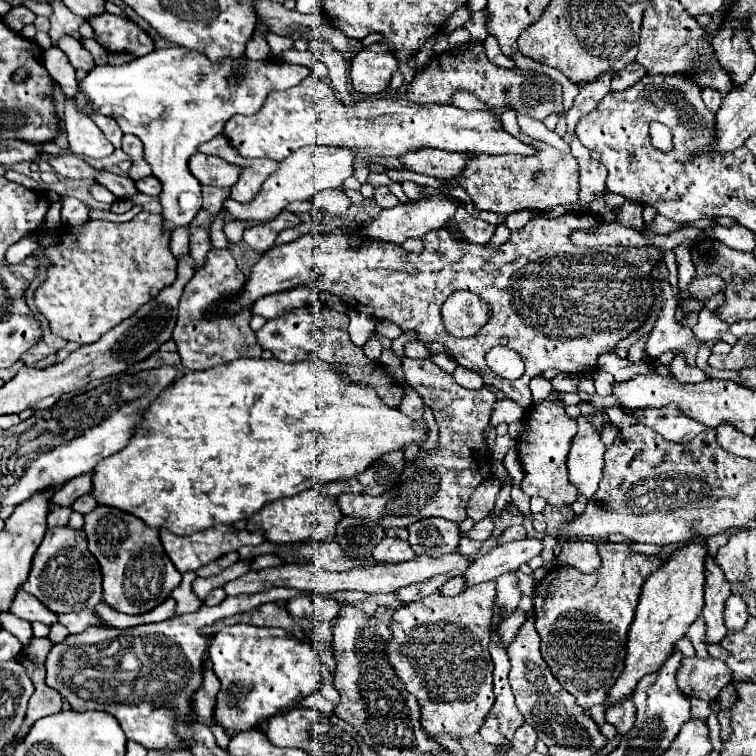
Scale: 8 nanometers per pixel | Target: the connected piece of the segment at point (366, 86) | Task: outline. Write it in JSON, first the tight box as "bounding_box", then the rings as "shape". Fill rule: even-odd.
{"bounding_box":[351,43,399,95],"shape":[[[375,43],[373,47],[361,49],[351,63],[351,83],[355,91],[375,95],[381,93],[393,71],[399,67],[399,61],[385,43]]]}

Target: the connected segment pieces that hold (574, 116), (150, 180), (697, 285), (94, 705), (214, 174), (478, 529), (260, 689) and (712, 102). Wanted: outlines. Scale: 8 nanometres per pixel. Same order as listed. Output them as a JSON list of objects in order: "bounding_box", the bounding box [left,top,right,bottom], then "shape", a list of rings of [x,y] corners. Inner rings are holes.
[{"bounding_box":[567,73,615,139],"shape":[[[605,73],[605,75],[601,75],[597,81],[581,85],[581,91],[579,91],[579,95],[575,97],[575,103],[573,103],[573,107],[569,109],[569,113],[567,113],[567,129],[569,129],[569,133],[573,135],[573,139],[575,139],[575,133],[573,133],[573,131],[575,131],[577,121],[579,121],[583,115],[587,115],[589,111],[593,111],[593,109],[597,107],[597,103],[611,91],[611,89],[609,89],[609,83],[611,83],[613,75],[615,75],[615,73]]]},{"bounding_box":[135,175,161,197],"shape":[[[155,175],[145,177],[145,179],[137,181],[135,185],[137,185],[137,189],[139,189],[141,193],[145,193],[145,195],[153,195],[153,197],[157,197],[157,195],[161,193],[161,183],[157,183],[157,177],[155,177]]]},{"bounding_box":[689,277,725,301],"shape":[[[703,277],[703,279],[693,279],[691,283],[689,283],[689,291],[697,297],[697,299],[701,299],[701,301],[707,301],[707,299],[711,299],[715,293],[719,293],[719,291],[723,291],[725,289],[725,281],[723,279],[719,279],[719,277]]]},{"bounding_box":[45,587,301,749],"shape":[[[275,587],[255,595],[227,597],[215,607],[203,605],[195,613],[175,615],[173,619],[139,625],[129,631],[91,627],[77,635],[67,635],[61,643],[55,643],[45,659],[45,683],[53,687],[73,711],[105,711],[113,715],[127,739],[141,743],[145,749],[185,749],[185,743],[175,735],[175,719],[191,713],[191,695],[201,685],[201,667],[207,651],[207,639],[199,635],[199,629],[215,623],[217,619],[245,613],[277,599],[291,599],[301,591]],[[131,651],[137,659],[135,673],[123,673],[121,659]]]},{"bounding_box":[189,153,243,187],"shape":[[[195,153],[191,157],[189,169],[199,179],[201,185],[215,185],[215,187],[233,187],[243,171],[239,165],[203,153]]]},{"bounding_box":[467,517,493,541],"shape":[[[485,517],[483,521],[473,525],[473,529],[467,533],[467,537],[477,539],[477,541],[485,541],[491,537],[491,533],[493,533],[493,521],[491,521],[491,517]]]},{"bounding_box":[209,627,321,735],"shape":[[[225,627],[211,639],[209,659],[221,681],[213,719],[227,735],[257,729],[265,719],[289,711],[321,687],[321,677],[315,669],[317,649],[313,645],[301,645],[299,639],[277,627]]]},{"bounding_box":[701,87,721,111],"shape":[[[709,87],[709,89],[703,89],[701,91],[701,99],[705,101],[705,105],[711,109],[711,111],[719,111],[719,105],[721,105],[721,93],[717,91],[717,89],[713,89],[713,87]]]}]

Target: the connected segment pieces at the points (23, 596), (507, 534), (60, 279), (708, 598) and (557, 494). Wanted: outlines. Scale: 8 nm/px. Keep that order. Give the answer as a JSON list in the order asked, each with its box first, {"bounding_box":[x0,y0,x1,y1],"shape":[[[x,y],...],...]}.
[{"bounding_box":[11,589,57,625],"shape":[[[19,589],[15,599],[13,599],[13,607],[11,613],[19,619],[25,619],[29,623],[33,621],[41,621],[45,625],[53,625],[57,623],[57,615],[53,611],[49,611],[39,599],[33,599],[33,595],[29,595],[27,591]]]},{"bounding_box":[497,525,525,545],"shape":[[[511,525],[511,527],[507,527],[507,529],[499,535],[497,545],[509,543],[509,541],[517,541],[517,539],[525,539],[525,527],[523,527],[523,525]]]},{"bounding_box":[35,211,177,345],"shape":[[[141,211],[127,223],[111,223],[93,219],[79,227],[61,227],[59,243],[45,249],[51,261],[47,281],[35,291],[35,303],[39,311],[49,319],[51,331],[67,341],[81,345],[95,343],[103,333],[131,317],[141,305],[151,301],[163,287],[171,285],[177,275],[177,259],[169,249],[171,235],[161,231],[161,215]]]},{"bounding_box":[703,555,731,643],"shape":[[[707,555],[705,561],[705,607],[703,619],[707,623],[707,641],[719,643],[727,635],[727,627],[723,625],[723,609],[725,599],[731,595],[729,581],[723,571],[717,567],[715,559]]]},{"bounding_box":[517,391,579,507],"shape":[[[551,391],[551,395],[539,405],[527,407],[523,421],[527,431],[517,437],[517,453],[525,475],[519,483],[519,489],[529,497],[543,497],[547,503],[553,503],[553,507],[571,505],[579,497],[579,491],[567,479],[567,453],[571,439],[577,433],[577,421],[565,413],[563,399],[557,391]]]}]

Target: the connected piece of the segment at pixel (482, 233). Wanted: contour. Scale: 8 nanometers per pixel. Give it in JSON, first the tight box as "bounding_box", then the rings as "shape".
{"bounding_box":[459,215,495,245],"shape":[[[465,215],[463,221],[459,221],[459,229],[463,233],[463,237],[471,243],[477,243],[477,245],[485,245],[489,243],[489,239],[493,237],[495,233],[495,225],[483,221],[483,219],[477,219],[477,217],[471,217],[471,215]]]}

